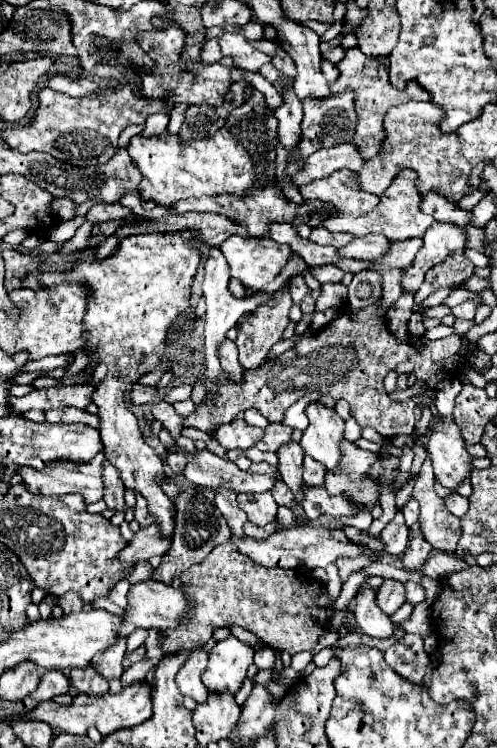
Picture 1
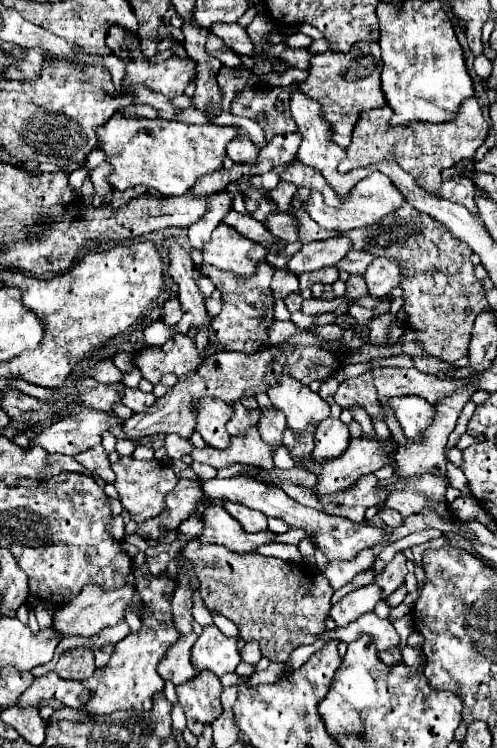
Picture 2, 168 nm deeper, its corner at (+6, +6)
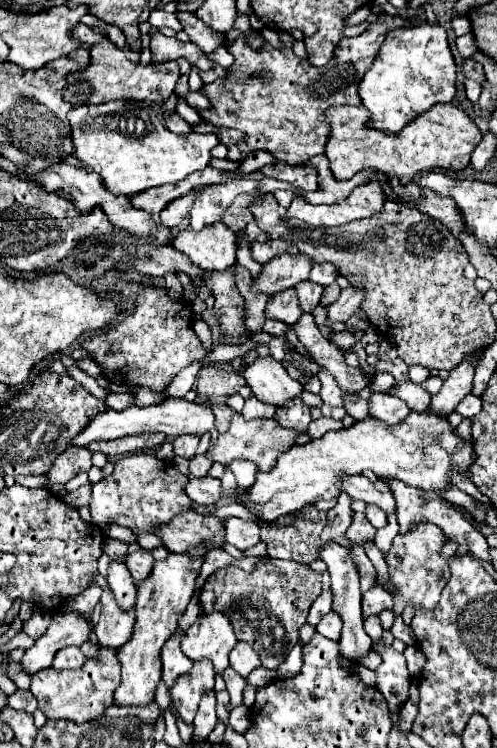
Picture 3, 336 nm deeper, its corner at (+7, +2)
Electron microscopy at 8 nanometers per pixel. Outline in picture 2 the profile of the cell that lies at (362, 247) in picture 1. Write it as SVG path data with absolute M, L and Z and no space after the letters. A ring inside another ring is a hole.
M345 237L325 239L325 241L313 241L303 245L289 261L287 271L293 275L301 275L307 271L317 271L321 267L335 265L339 259L343 259L351 251L351 243Z

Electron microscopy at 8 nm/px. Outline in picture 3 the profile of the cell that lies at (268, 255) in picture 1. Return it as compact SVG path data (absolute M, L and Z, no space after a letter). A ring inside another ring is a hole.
M214 223L194 233L190 227L180 231L174 247L190 257L190 261L204 271L224 271L236 265L236 233L224 223Z

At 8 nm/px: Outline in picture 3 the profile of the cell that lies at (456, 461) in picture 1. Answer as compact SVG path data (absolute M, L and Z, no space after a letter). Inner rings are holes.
M374 393L368 401L368 409L372 417L382 419L386 425L400 425L410 415L406 403L390 393Z

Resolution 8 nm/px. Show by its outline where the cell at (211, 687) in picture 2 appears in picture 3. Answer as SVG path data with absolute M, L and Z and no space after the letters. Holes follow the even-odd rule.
M194 663L192 671L188 675L182 675L170 689L172 703L186 725L192 723L202 695L214 689L214 675L216 673L212 663Z

